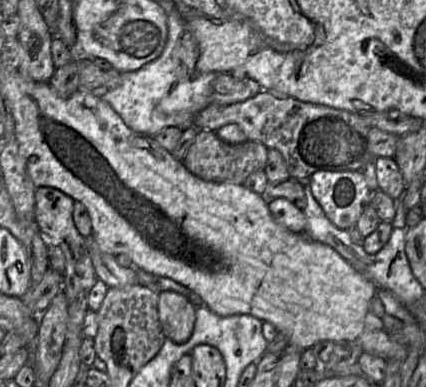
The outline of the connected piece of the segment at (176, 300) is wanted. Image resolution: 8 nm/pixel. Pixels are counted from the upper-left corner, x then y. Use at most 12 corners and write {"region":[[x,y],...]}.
{"region":[[174,291],[159,293],[158,315],[166,338],[185,343],[196,307]]}

